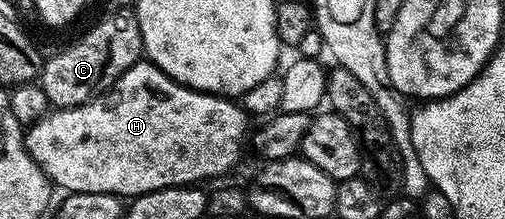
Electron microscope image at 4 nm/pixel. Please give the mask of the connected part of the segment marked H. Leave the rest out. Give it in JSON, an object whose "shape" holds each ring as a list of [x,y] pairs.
{"shape":[[[140,59],[140,61],[134,65],[133,67],[129,67],[129,71],[125,71],[119,77],[119,80],[115,82],[114,85],[111,86],[110,89],[107,90],[106,93],[94,97],[91,101],[86,101],[83,105],[78,105],[77,107],[73,107],[72,109],[60,109],[58,107],[52,108],[50,112],[48,112],[46,117],[41,118],[40,121],[35,121],[30,127],[26,130],[25,140],[27,143],[27,150],[29,151],[29,155],[33,160],[37,163],[37,167],[41,167],[41,171],[44,175],[46,175],[47,180],[51,182],[52,186],[58,187],[59,185],[63,188],[63,191],[67,193],[113,193],[116,197],[120,199],[134,199],[140,197],[143,193],[148,193],[149,191],[157,191],[158,189],[168,189],[170,185],[186,185],[188,187],[194,186],[196,183],[203,183],[199,181],[207,181],[210,177],[223,177],[227,172],[230,171],[231,168],[234,167],[235,164],[238,163],[239,160],[243,157],[243,144],[248,144],[249,141],[249,133],[247,137],[247,121],[249,122],[249,115],[245,110],[243,110],[242,104],[238,100],[232,99],[230,97],[219,97],[216,93],[202,93],[201,91],[197,91],[196,89],[190,89],[189,87],[185,87],[184,85],[179,85],[175,82],[173,78],[169,75],[165,75],[162,71],[153,62]]]}

